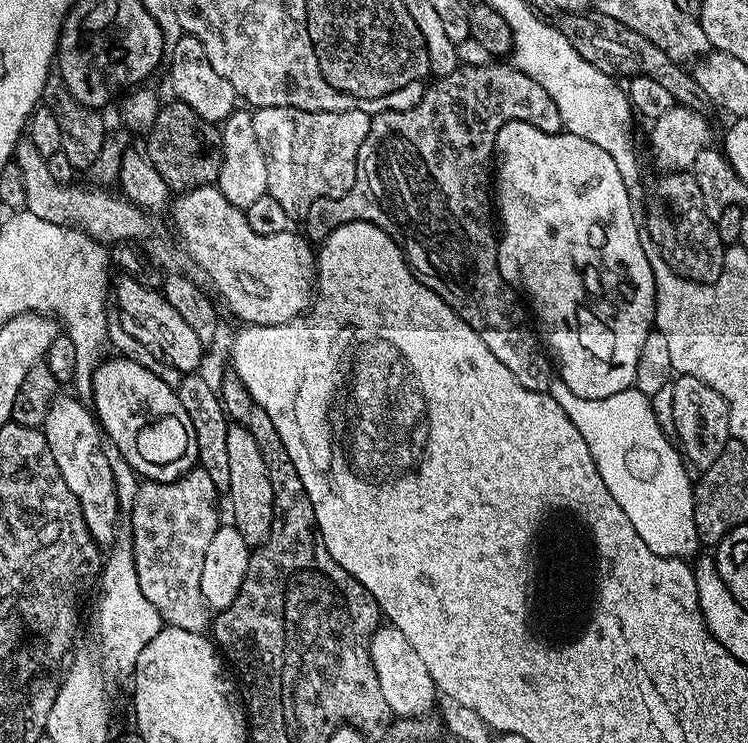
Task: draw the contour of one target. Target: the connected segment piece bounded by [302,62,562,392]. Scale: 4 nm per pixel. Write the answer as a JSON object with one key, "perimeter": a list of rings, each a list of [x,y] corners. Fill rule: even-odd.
{"perimeter":[[[480,62],[477,64],[456,66],[456,69],[454,69],[449,76],[442,77],[433,88],[426,89],[424,97],[422,97],[413,108],[400,108],[397,112],[375,113],[370,122],[370,130],[358,150],[358,158],[356,159],[356,181],[354,182],[354,186],[346,194],[342,194],[337,200],[332,200],[327,196],[318,202],[314,202],[314,206],[310,206],[310,210],[304,215],[302,221],[302,227],[304,228],[302,228],[302,232],[309,241],[323,242],[335,228],[343,224],[349,224],[355,220],[365,220],[374,226],[378,226],[399,246],[400,251],[404,253],[404,259],[408,261],[412,271],[416,273],[417,277],[424,281],[425,286],[437,292],[437,294],[462,317],[464,323],[472,327],[472,332],[478,334],[478,338],[482,342],[486,342],[490,354],[494,354],[494,358],[498,358],[498,362],[502,362],[502,366],[506,366],[506,370],[510,370],[510,374],[514,374],[514,378],[518,383],[522,386],[526,386],[526,390],[547,392],[548,381],[554,376],[553,365],[550,363],[547,355],[544,357],[543,354],[540,353],[542,344],[538,339],[537,333],[534,331],[533,325],[530,323],[529,317],[526,315],[525,305],[521,303],[521,301],[521,305],[516,301],[516,296],[512,293],[513,289],[504,283],[504,279],[500,273],[500,267],[498,266],[498,258],[496,257],[498,236],[495,231],[492,233],[492,224],[494,228],[494,200],[490,195],[490,169],[494,164],[498,130],[502,130],[502,126],[506,126],[511,120],[526,122],[530,126],[534,126],[543,132],[561,131],[562,125],[560,123],[560,115],[558,114],[558,106],[554,106],[554,98],[550,98],[550,94],[546,94],[546,90],[542,90],[542,86],[538,86],[538,82],[534,82],[534,78],[522,74],[508,62],[488,63],[492,64]]]}

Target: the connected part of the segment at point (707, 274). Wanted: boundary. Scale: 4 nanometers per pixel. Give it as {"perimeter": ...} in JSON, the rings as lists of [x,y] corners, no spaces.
{"perimeter":[[[688,170],[675,171],[673,180],[668,180],[668,184],[654,186],[660,190],[660,194],[650,194],[646,236],[649,241],[652,239],[656,243],[667,271],[677,273],[679,279],[693,285],[712,285],[722,272],[726,244],[720,241],[717,225],[706,214],[695,186],[696,179]]]}

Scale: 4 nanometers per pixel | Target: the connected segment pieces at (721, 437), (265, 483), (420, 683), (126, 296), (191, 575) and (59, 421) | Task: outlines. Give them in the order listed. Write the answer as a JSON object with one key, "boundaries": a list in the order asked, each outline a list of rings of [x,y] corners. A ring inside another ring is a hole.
{"boundaries":[[[[677,375],[672,389],[676,427],[674,436],[678,441],[679,451],[693,469],[694,467],[696,470],[706,469],[710,466],[710,462],[714,462],[714,458],[718,458],[718,454],[722,454],[726,442],[730,439],[728,403],[724,401],[722,394],[718,394],[713,388],[693,376]]],[[[236,424],[229,425],[227,430],[226,452],[229,461],[225,464],[226,473],[228,472],[228,492],[230,494],[230,506],[232,508],[233,527],[239,530],[243,541],[250,548],[257,548],[267,541],[272,532],[274,506],[273,494],[262,453],[259,450],[260,442],[254,438],[253,434],[242,426]]],[[[381,626],[372,635],[372,645],[368,647],[368,655],[378,678],[378,686],[382,686],[382,698],[386,698],[389,713],[397,712],[400,716],[420,716],[423,712],[433,711],[438,700],[438,689],[430,678],[430,670],[426,670],[426,662],[418,658],[418,650],[410,646],[406,634],[391,626]]],[[[130,275],[119,277],[114,284],[114,298],[118,304],[117,311],[120,315],[120,323],[126,332],[134,338],[140,338],[142,332],[146,332],[156,343],[160,344],[165,356],[170,360],[169,365],[180,374],[195,373],[200,367],[204,346],[198,340],[191,326],[182,319],[181,314],[156,290],[140,284]]],[[[199,466],[191,468],[185,476],[174,482],[141,483],[136,492],[136,501],[132,504],[132,565],[136,568],[138,586],[145,598],[160,612],[160,619],[165,625],[191,632],[203,633],[208,624],[210,609],[204,603],[202,586],[202,562],[206,550],[210,547],[210,538],[214,538],[216,529],[222,520],[216,513],[216,484],[212,481],[213,473]]],[[[61,395],[48,405],[42,431],[49,452],[57,463],[66,486],[74,492],[84,511],[90,534],[100,544],[110,544],[115,536],[116,525],[116,480],[112,468],[100,449],[102,429],[93,413],[88,412],[76,400]]]]}

